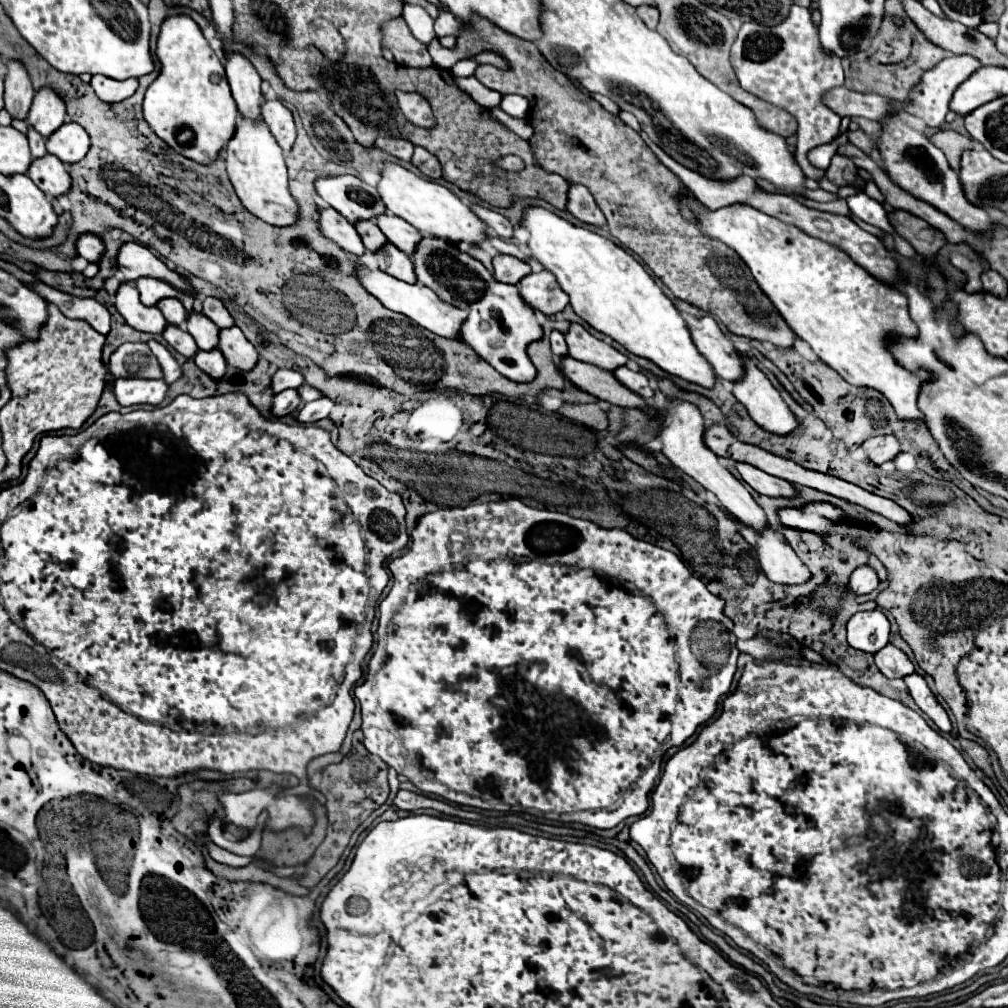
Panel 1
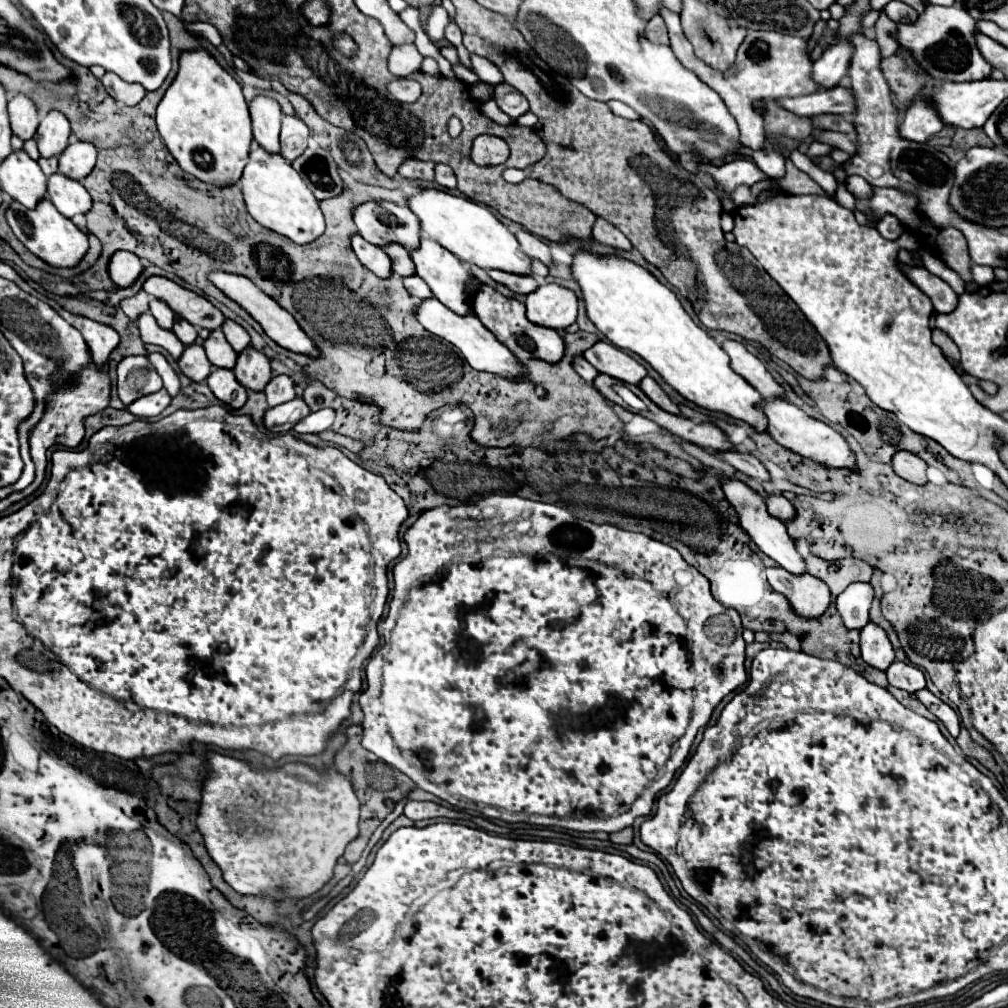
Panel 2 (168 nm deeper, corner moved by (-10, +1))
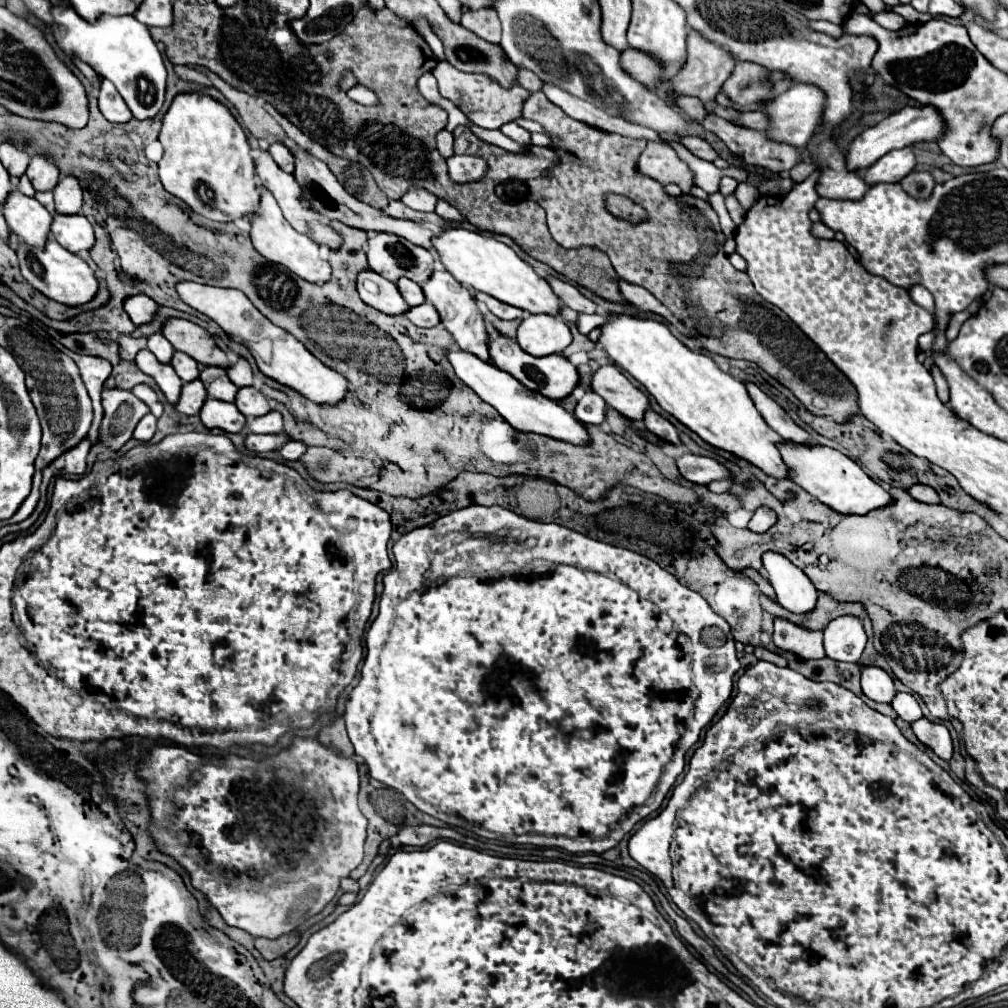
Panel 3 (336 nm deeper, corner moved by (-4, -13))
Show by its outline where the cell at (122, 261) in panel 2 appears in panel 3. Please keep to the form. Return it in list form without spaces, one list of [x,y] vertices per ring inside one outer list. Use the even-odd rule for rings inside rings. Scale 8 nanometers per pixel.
[[[139,293],[139,295],[129,295],[123,301],[123,309],[127,311],[127,315],[131,317],[131,321],[135,325],[141,325],[141,323],[147,323],[153,319],[157,303],[151,297],[147,297],[145,293]]]

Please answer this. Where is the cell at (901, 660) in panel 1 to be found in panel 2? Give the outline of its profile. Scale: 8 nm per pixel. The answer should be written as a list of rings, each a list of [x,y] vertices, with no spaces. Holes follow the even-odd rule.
[[[895,661],[887,669],[887,679],[889,679],[889,685],[893,685],[897,689],[903,689],[907,693],[917,693],[919,689],[925,689],[923,673],[917,667],[909,665],[909,663]]]

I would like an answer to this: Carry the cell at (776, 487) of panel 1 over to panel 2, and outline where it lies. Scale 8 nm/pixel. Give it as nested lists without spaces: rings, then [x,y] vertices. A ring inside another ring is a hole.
[[[729,449],[729,451],[717,451],[731,467],[735,467],[737,471],[749,475],[749,477],[755,477],[755,479],[761,479],[761,481],[769,481],[769,473],[767,469],[761,465],[761,461],[757,457],[753,457],[751,453],[741,453],[737,449]]]

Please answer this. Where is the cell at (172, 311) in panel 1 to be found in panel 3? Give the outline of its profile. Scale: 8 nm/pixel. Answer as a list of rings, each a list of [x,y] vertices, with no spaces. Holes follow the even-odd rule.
[[[175,351],[175,353],[173,353],[173,359],[171,359],[171,365],[175,367],[177,375],[179,375],[185,383],[189,383],[189,381],[193,381],[193,379],[199,377],[197,363],[195,363],[195,359],[191,359],[187,353]]]

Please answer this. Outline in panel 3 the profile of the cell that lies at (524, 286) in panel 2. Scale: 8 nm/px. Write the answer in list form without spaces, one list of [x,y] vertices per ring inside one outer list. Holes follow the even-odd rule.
[[[477,293],[475,297],[477,297],[479,301],[483,301],[483,303],[487,305],[487,309],[489,309],[493,315],[501,317],[501,319],[523,319],[523,317],[527,315],[523,309],[513,307],[513,305],[507,305],[507,303],[499,301],[499,299],[495,299],[495,297],[487,295],[487,293]]]

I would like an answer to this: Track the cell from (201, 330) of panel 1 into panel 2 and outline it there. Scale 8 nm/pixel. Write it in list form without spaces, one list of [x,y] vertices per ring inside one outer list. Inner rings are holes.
[[[213,331],[209,335],[209,339],[205,341],[205,351],[207,351],[207,357],[209,361],[219,367],[219,369],[233,369],[235,361],[237,361],[237,353],[233,351],[233,347],[225,341],[225,335],[223,331]]]

